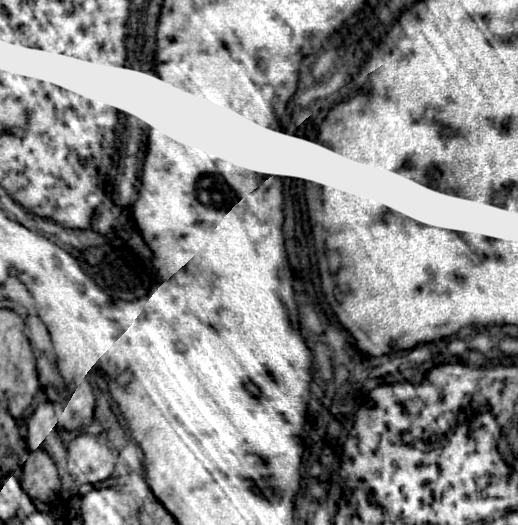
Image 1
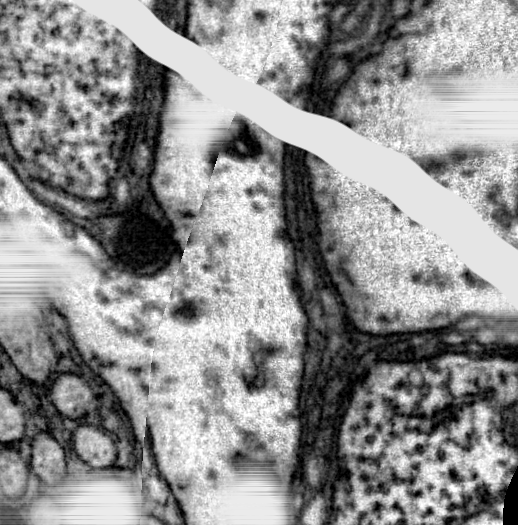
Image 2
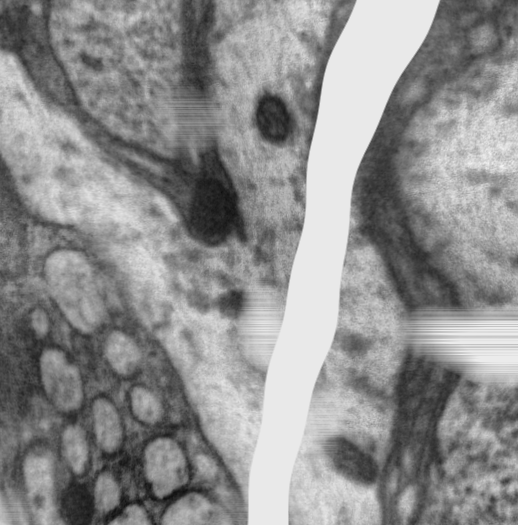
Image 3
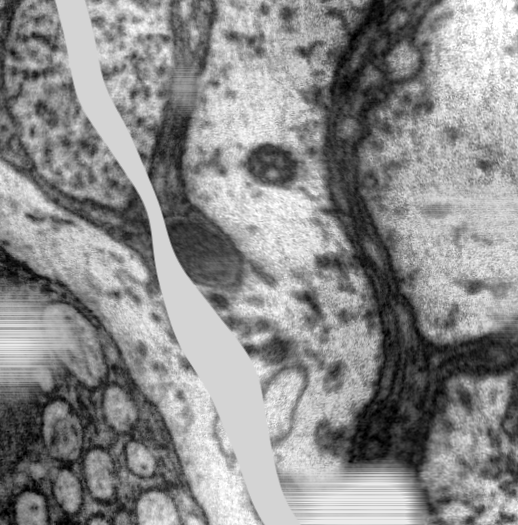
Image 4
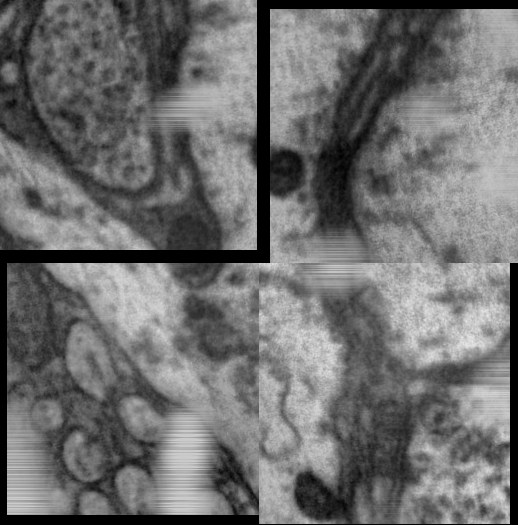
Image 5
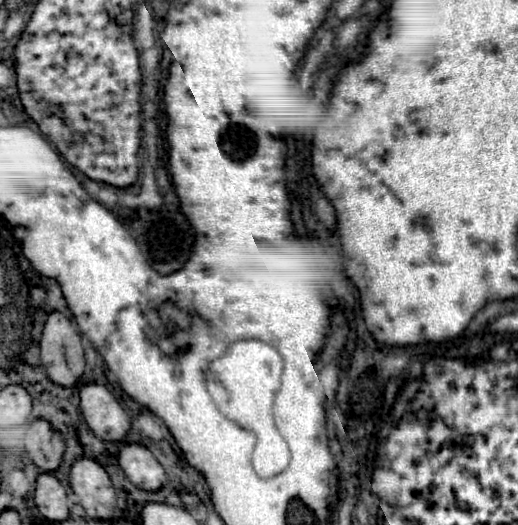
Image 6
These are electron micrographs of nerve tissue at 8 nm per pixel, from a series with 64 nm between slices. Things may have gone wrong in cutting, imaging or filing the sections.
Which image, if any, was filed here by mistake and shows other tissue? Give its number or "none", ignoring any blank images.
none

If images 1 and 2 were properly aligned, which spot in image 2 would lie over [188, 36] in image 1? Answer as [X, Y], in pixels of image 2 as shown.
[221, 17]

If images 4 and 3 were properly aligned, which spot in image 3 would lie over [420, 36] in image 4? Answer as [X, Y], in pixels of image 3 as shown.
[502, 19]

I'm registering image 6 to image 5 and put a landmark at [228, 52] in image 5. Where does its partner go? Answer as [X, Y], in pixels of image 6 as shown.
[202, 46]

